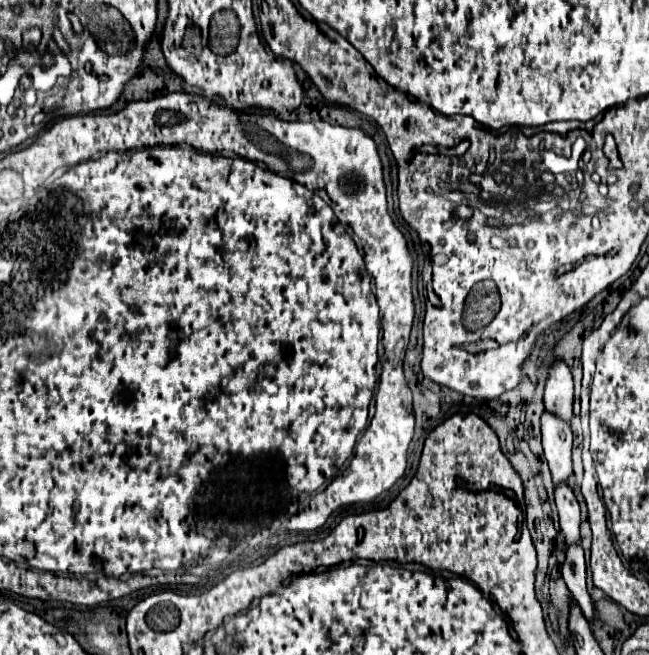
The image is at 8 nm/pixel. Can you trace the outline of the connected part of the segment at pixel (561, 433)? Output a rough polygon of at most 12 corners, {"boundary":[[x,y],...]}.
{"boundary":[[544,412],[542,446],[554,484],[572,474],[572,430]]}

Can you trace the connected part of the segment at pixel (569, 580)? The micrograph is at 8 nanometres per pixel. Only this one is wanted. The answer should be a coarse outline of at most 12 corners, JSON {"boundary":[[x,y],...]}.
{"boundary":[[566,548],[564,578],[574,600],[590,596],[586,585],[584,550]]}

